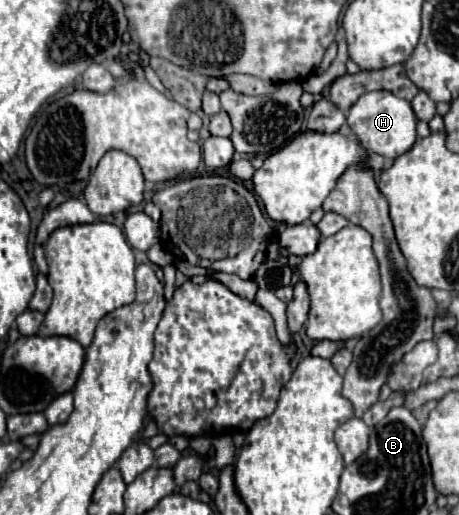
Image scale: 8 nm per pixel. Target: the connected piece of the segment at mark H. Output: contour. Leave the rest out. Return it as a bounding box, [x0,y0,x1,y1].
[346,92,416,158]

